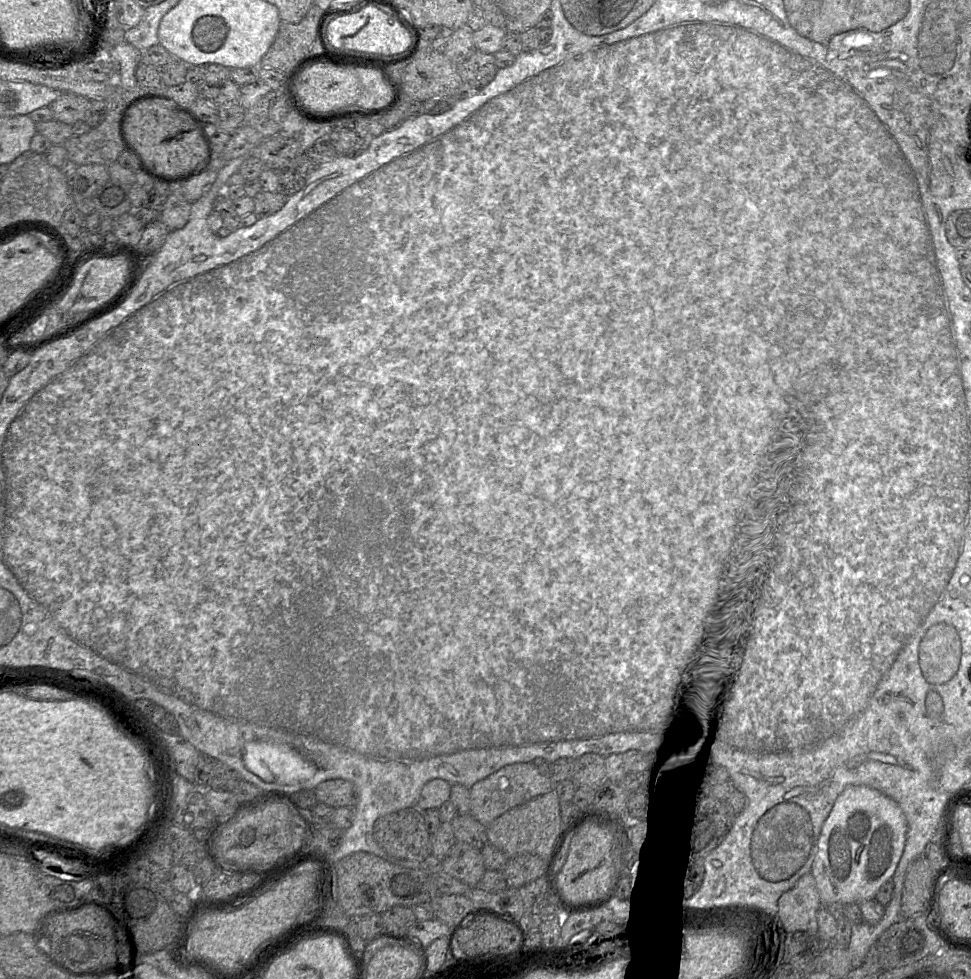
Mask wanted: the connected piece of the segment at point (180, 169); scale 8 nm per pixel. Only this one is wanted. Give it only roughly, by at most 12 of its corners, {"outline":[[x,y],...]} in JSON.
{"outline":[[157,101],[134,105],[128,146],[146,168],[179,177],[202,167],[194,124]]}

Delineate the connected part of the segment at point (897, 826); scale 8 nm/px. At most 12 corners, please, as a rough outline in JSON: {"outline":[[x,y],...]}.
{"outline":[[845,788],[810,871],[822,905],[874,899],[906,834],[893,799]]}

